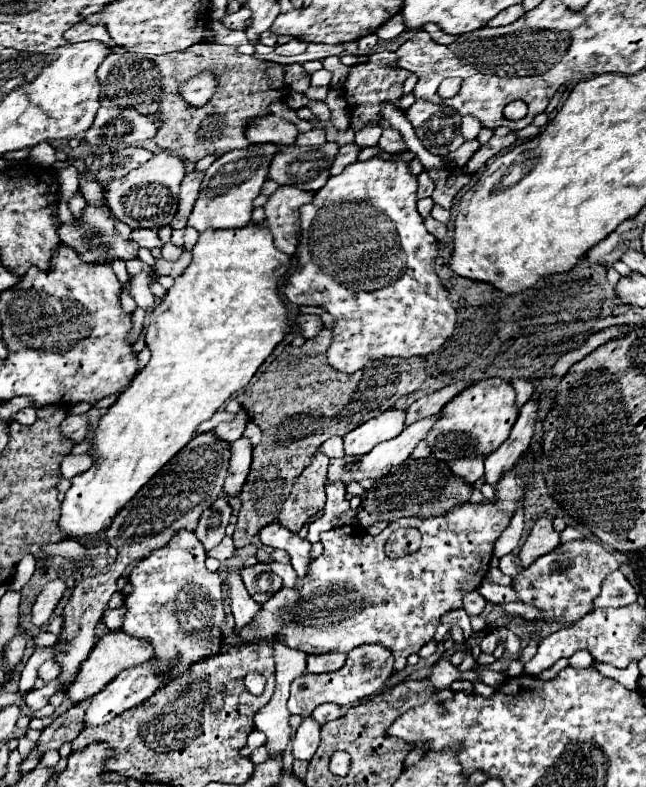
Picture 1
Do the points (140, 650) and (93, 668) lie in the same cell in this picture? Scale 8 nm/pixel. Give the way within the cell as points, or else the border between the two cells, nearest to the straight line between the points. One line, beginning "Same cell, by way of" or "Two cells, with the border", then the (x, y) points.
Same cell, by way of (116, 656)

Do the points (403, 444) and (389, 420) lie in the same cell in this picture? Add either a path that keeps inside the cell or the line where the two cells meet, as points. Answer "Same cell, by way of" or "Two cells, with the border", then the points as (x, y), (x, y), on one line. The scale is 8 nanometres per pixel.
Two cells, with the border (345, 455), (366, 455), (366, 453), (372, 451), (380, 443), (395, 439), (398, 435), (401, 435), (407, 425)

